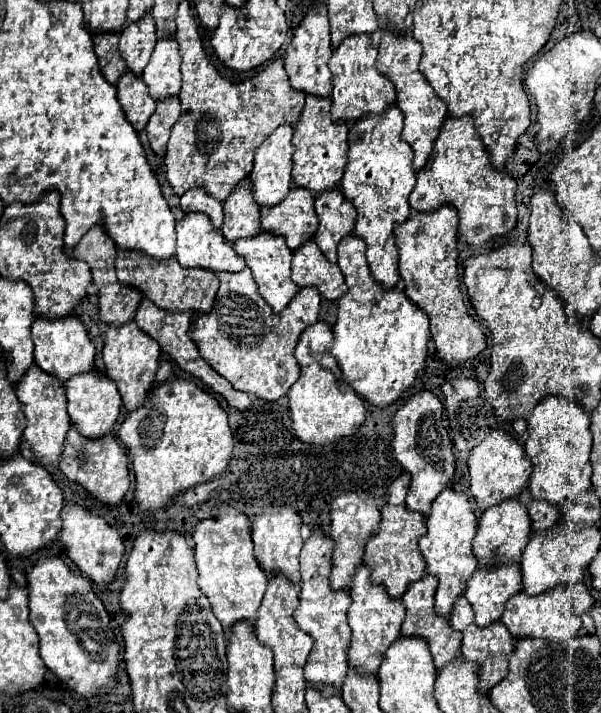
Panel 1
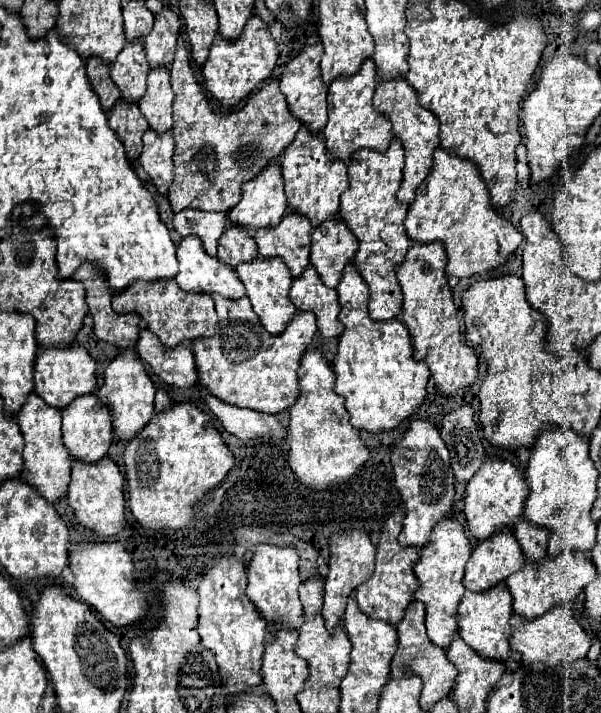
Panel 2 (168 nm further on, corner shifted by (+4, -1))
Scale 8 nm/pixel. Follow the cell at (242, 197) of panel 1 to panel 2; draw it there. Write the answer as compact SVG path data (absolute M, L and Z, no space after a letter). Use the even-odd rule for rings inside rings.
M227 224L221 240L219 240L219 250L217 250L217 260L237 268L241 262L251 262L259 256L257 244L249 232L243 228L233 228Z

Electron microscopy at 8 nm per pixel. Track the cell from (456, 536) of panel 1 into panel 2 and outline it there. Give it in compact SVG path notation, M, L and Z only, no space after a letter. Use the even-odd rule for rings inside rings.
M451 516L443 518L435 528L431 542L421 550L419 562L415 564L415 576L421 582L419 590L415 592L415 600L425 604L425 626L429 640L447 650L451 646L453 634L457 632L457 606L465 594L463 586L463 570L467 560L471 558L471 544L465 534L465 528Z

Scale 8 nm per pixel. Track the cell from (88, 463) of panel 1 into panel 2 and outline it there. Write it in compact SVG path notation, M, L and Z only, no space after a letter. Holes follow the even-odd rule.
M103 458L97 464L85 464L73 460L71 484L67 502L75 512L81 526L91 530L95 536L115 536L125 526L125 496L123 496L123 476L111 458Z

